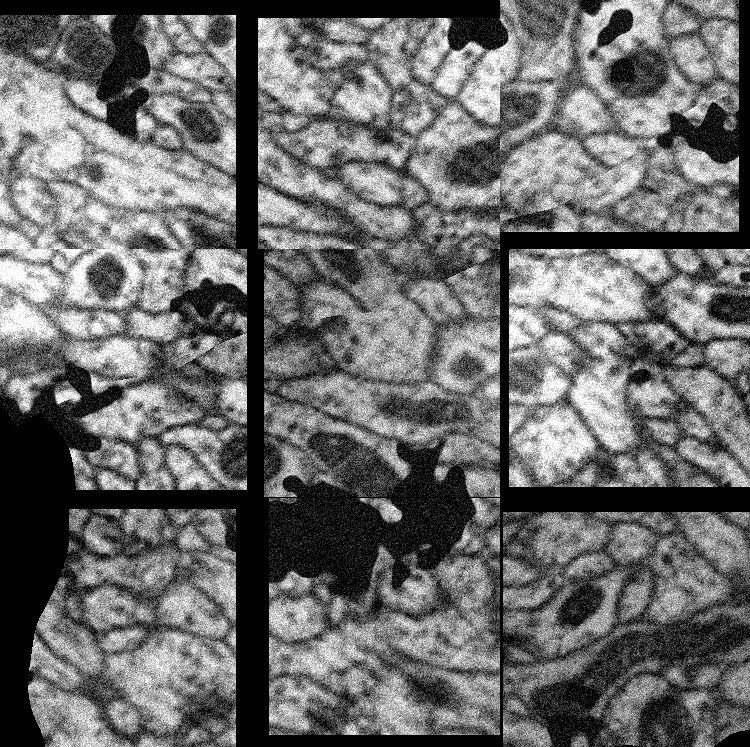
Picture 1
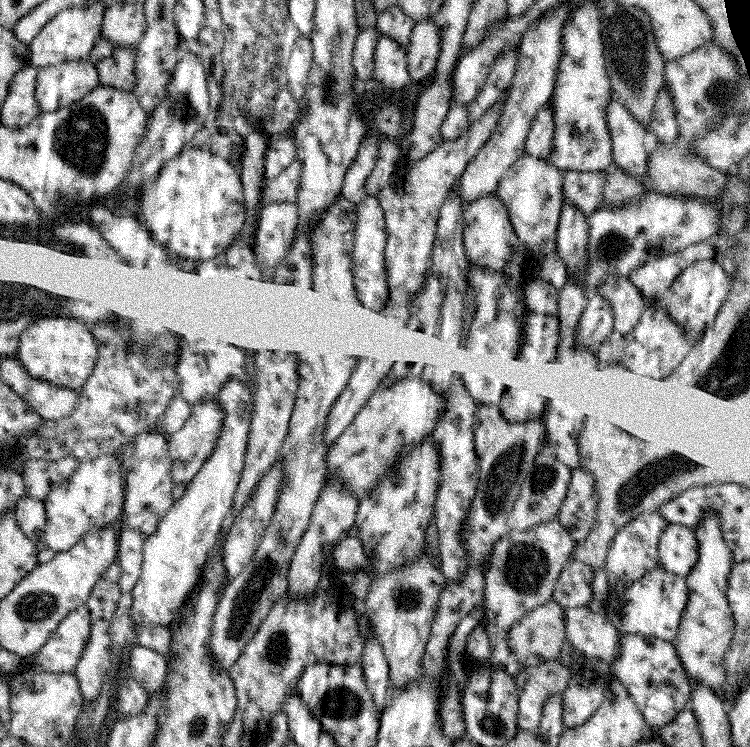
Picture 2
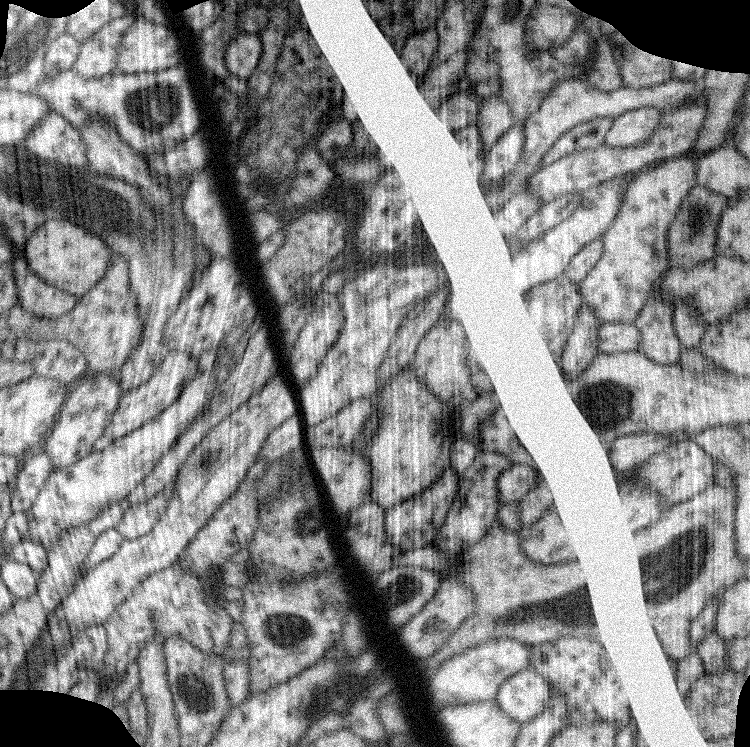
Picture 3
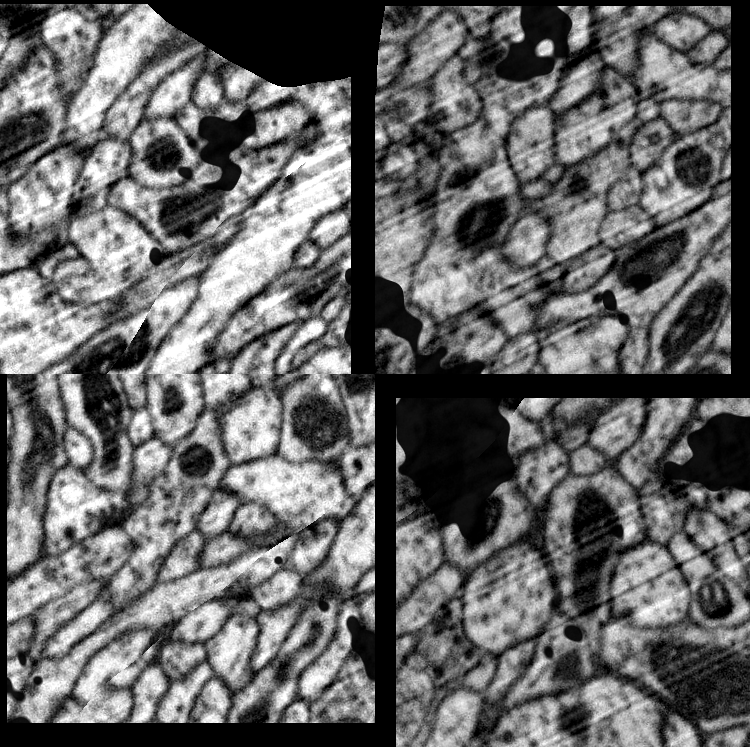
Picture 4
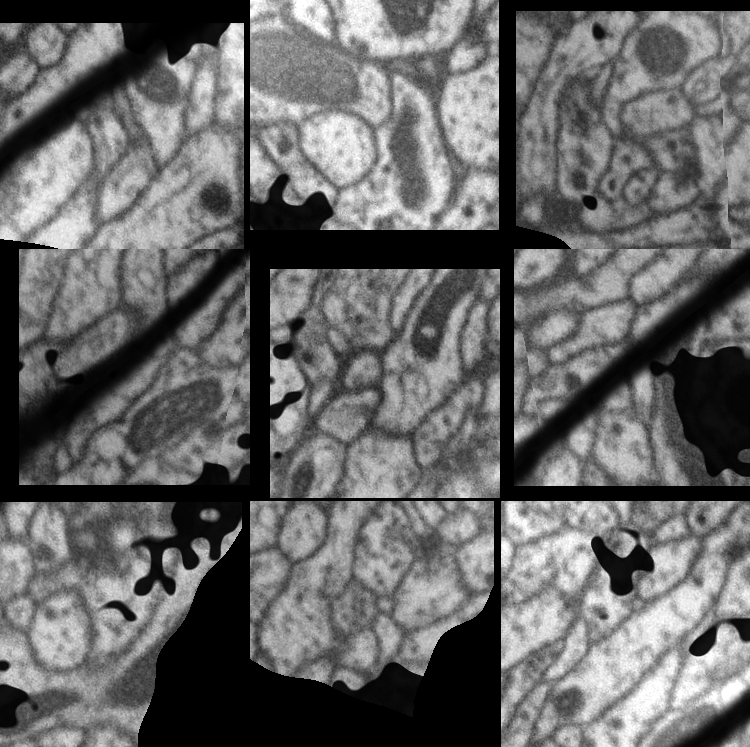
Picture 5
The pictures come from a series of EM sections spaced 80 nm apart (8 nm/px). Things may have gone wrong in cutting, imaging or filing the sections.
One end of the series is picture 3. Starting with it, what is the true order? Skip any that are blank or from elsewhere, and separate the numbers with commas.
3, 2, 5, 1, 4

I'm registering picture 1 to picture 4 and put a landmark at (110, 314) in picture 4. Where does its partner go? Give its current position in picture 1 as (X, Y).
(291, 269)

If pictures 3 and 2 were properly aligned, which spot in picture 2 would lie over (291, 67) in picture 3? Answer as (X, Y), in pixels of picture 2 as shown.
(233, 16)

